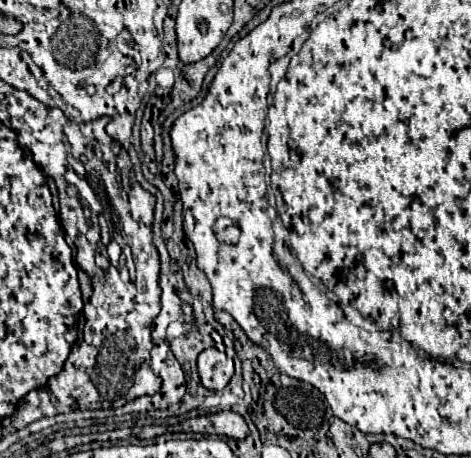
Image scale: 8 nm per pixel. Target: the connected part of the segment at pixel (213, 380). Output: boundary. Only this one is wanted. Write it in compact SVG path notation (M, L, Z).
M211 347L199 355L199 377L205 389L223 389L233 377L233 359Z

